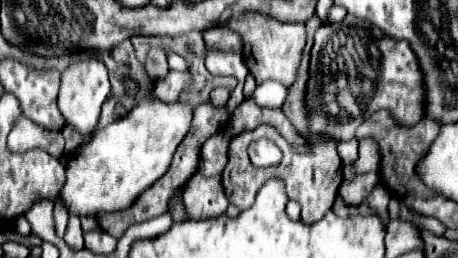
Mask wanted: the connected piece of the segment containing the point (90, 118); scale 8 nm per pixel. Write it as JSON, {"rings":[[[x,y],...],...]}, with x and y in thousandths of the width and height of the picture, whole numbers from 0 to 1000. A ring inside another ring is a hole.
{"rings":[[[199,225],[186,240],[168,240],[146,256],[133,279],[133,349],[129,349],[129,426],[146,457],[155,488],[164,488],[177,519],[199,519],[203,496],[212,488],[221,403],[229,395],[238,364],[238,302],[234,302],[234,264],[221,233]]]}

